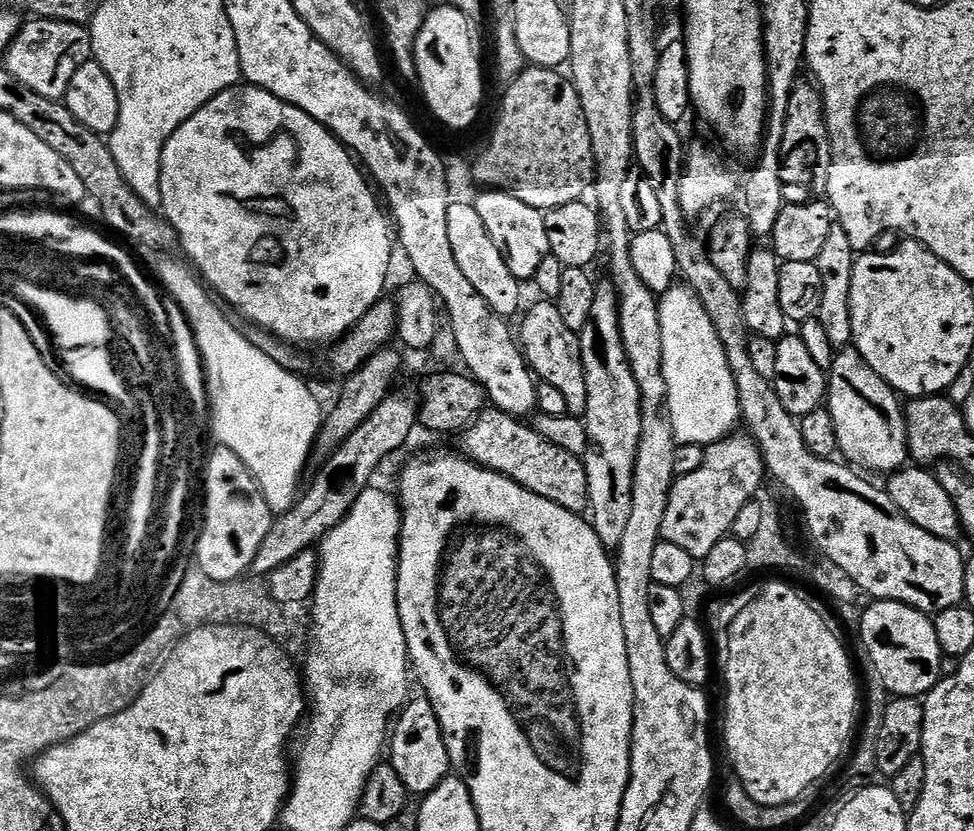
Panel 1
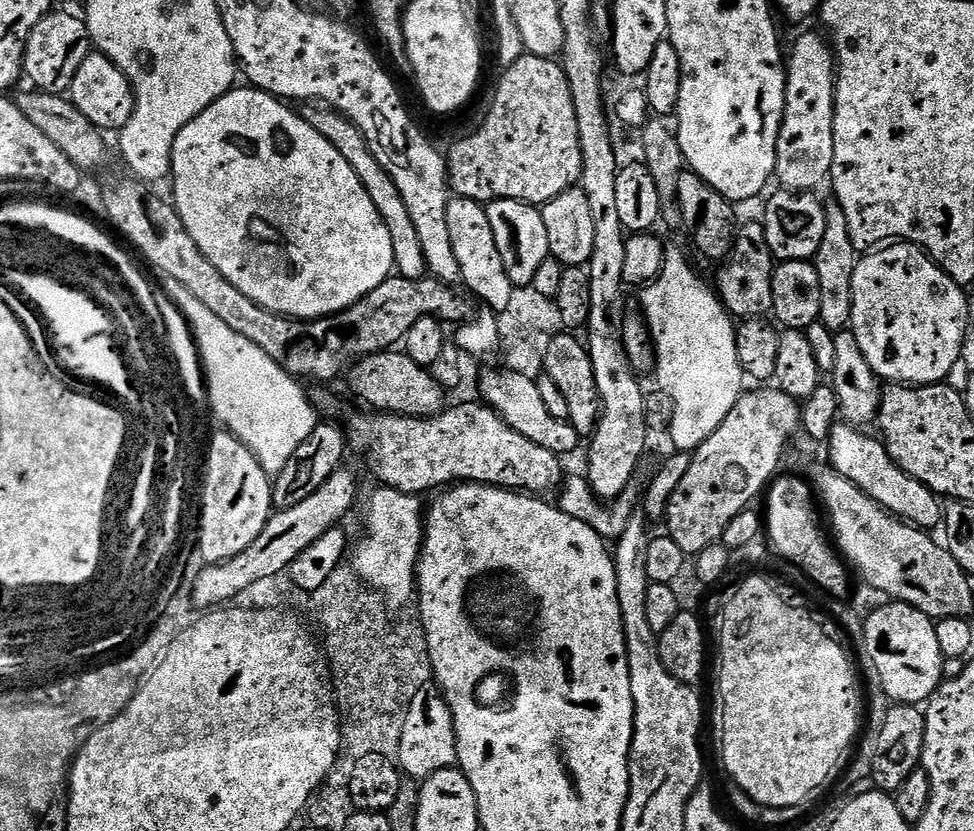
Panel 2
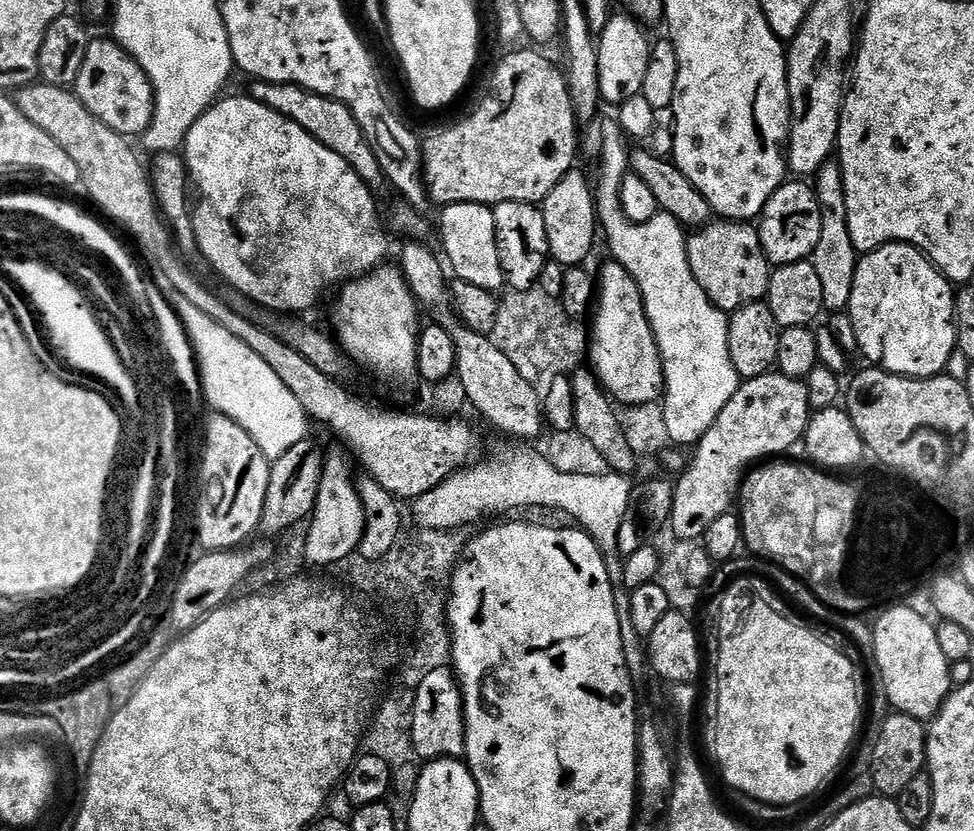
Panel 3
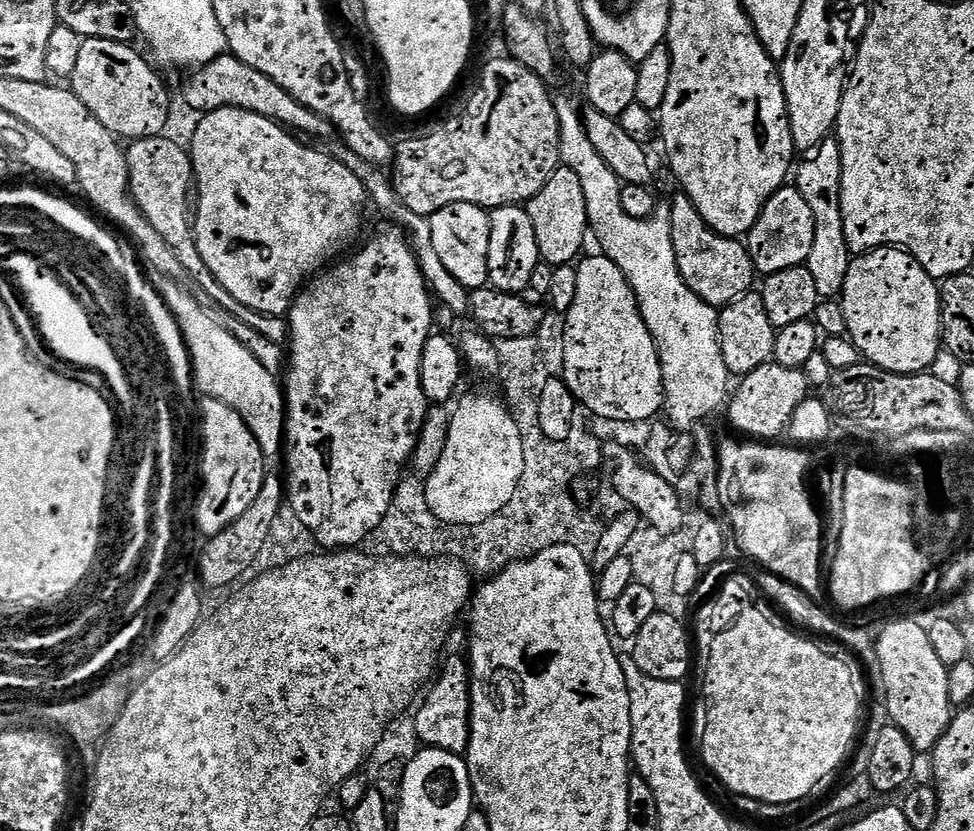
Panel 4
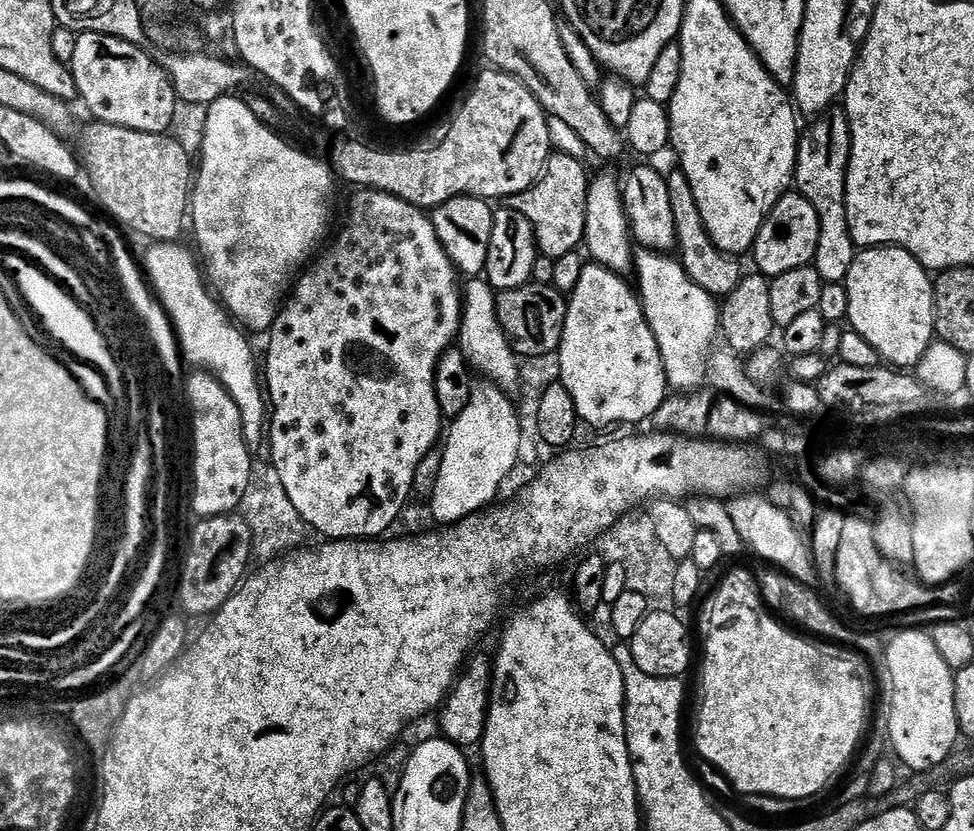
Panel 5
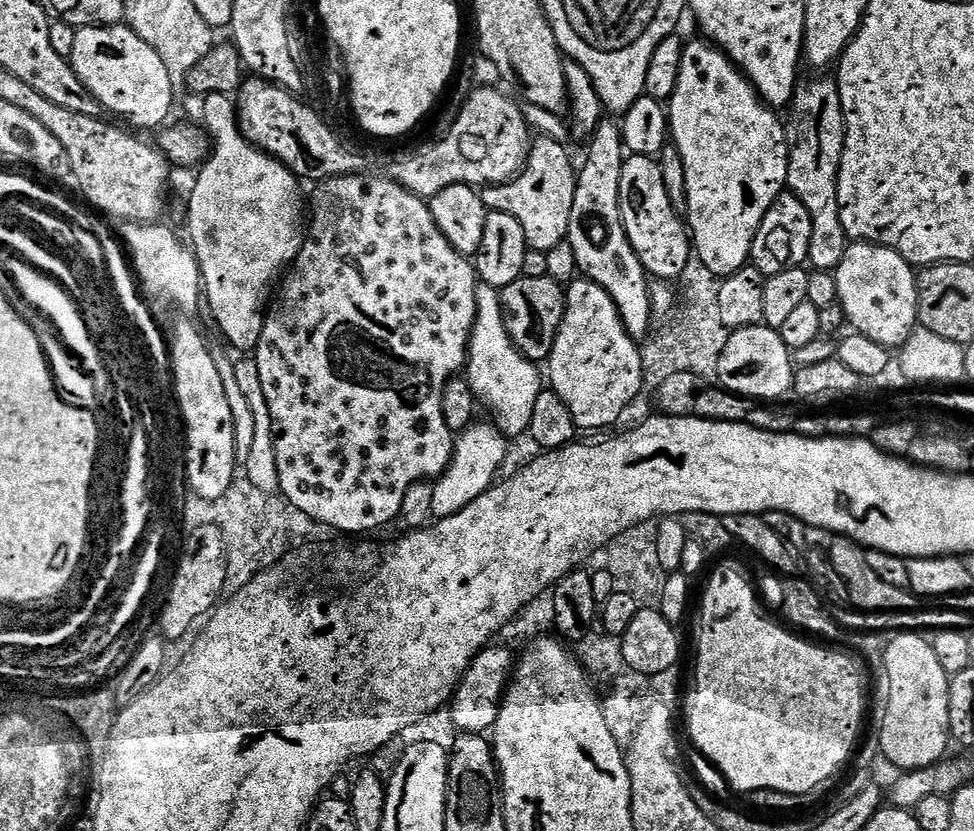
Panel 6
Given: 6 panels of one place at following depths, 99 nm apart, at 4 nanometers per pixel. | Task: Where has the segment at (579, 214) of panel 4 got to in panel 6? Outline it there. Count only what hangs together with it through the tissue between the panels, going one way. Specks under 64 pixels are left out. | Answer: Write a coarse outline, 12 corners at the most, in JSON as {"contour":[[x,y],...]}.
{"contour":[[541,135],[528,165],[483,189],[484,205],[522,222],[529,249],[565,243],[577,165]]}

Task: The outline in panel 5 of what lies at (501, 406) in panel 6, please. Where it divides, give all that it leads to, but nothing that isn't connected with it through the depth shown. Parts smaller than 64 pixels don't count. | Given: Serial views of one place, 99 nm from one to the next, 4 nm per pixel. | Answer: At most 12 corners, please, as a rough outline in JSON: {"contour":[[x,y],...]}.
{"contour":[[484,278],[462,288],[460,353],[481,377],[515,389],[521,365]]}

